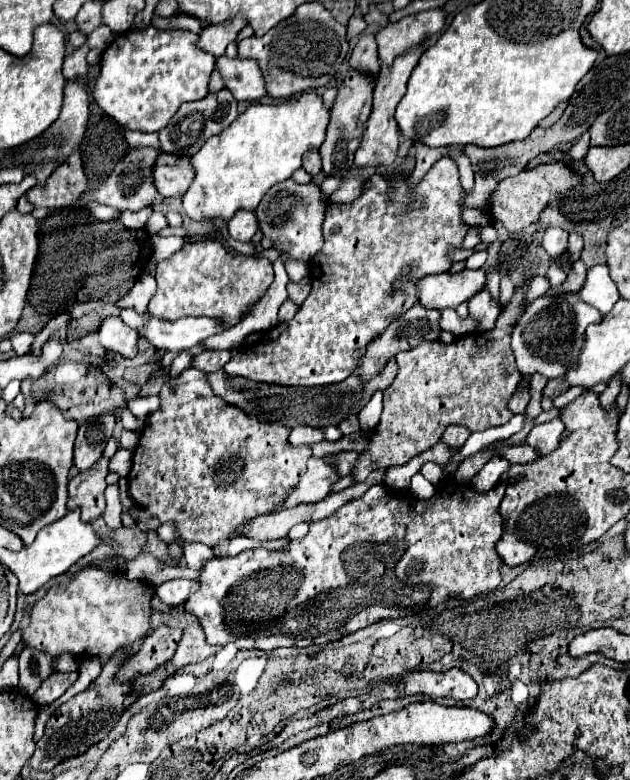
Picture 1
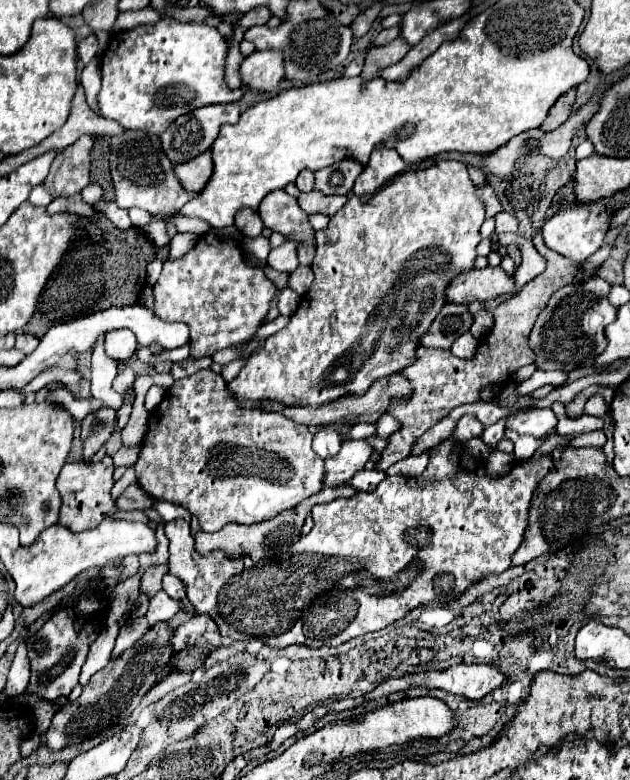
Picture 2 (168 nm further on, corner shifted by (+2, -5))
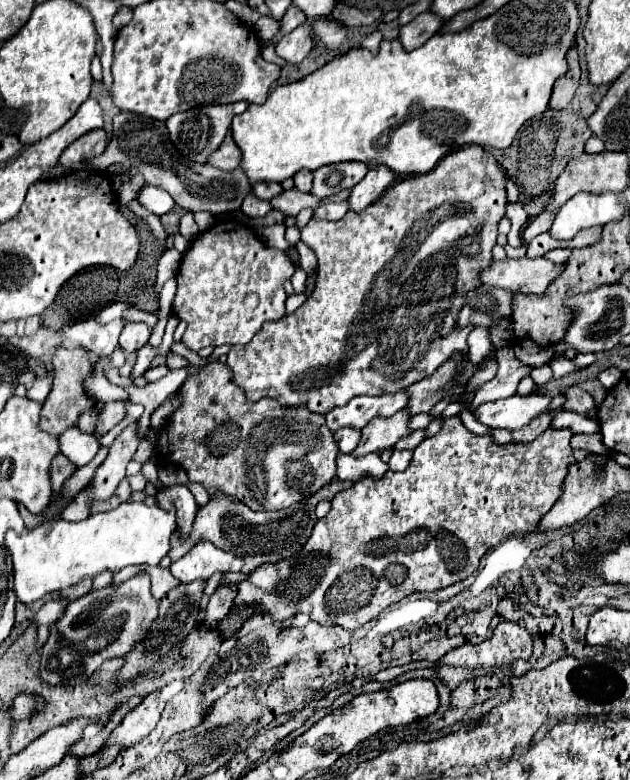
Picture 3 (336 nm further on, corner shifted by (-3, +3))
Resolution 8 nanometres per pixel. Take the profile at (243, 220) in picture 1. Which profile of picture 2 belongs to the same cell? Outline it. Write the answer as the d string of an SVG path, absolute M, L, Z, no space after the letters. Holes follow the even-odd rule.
M243 208L243 210L239 210L237 216L235 216L235 228L237 228L239 232L243 232L245 236L255 238L255 236L261 234L263 222L261 222L261 218L259 218L259 214L257 214L255 210Z

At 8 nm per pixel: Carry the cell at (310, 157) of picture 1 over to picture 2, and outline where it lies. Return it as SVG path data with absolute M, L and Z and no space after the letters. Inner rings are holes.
M301 170L301 174L297 176L295 184L297 184L297 188L299 188L301 192L313 190L313 186L315 186L315 182L313 182L313 172L311 172L311 170Z

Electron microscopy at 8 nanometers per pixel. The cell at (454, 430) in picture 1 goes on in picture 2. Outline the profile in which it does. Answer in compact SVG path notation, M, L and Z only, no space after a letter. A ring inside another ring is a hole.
M463 416L457 422L451 438L455 442L467 442L467 440L471 440L475 436L481 436L481 432L483 432L483 426L481 426L481 422L475 416Z

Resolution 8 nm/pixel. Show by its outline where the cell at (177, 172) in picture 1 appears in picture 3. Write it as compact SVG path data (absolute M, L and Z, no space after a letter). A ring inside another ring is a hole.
M228 134L224 138L222 146L210 156L208 164L212 164L214 168L220 168L220 170L234 170L240 166L240 158L242 158L242 152L236 146L236 142L232 140L232 136Z

